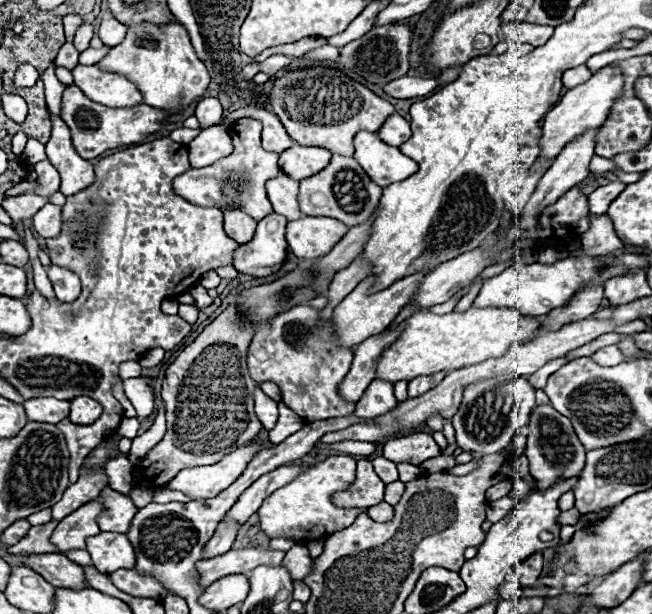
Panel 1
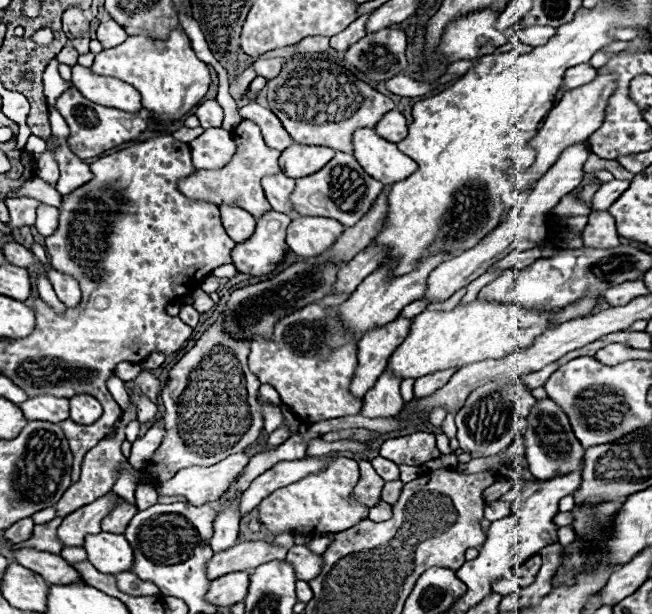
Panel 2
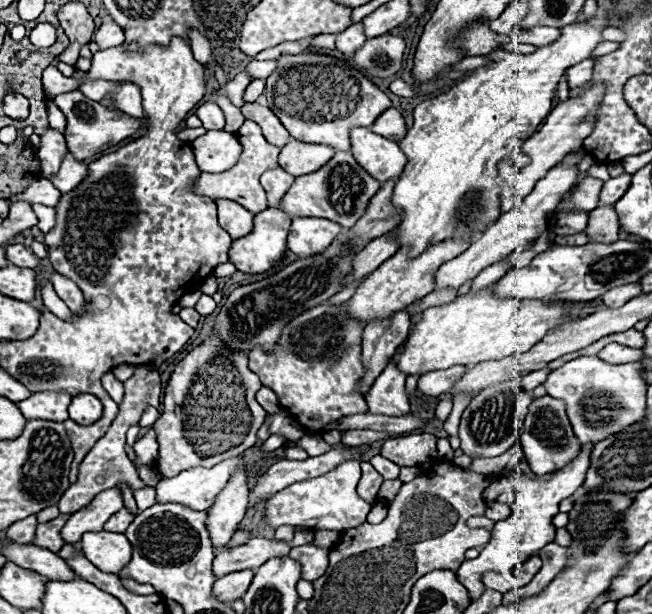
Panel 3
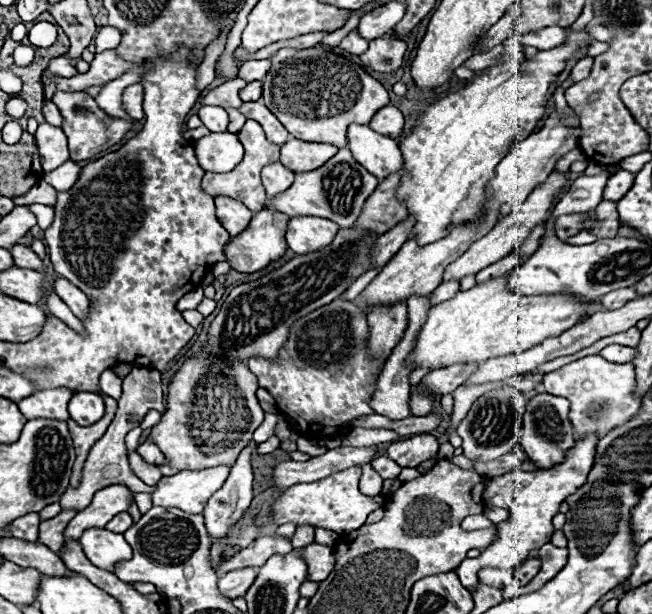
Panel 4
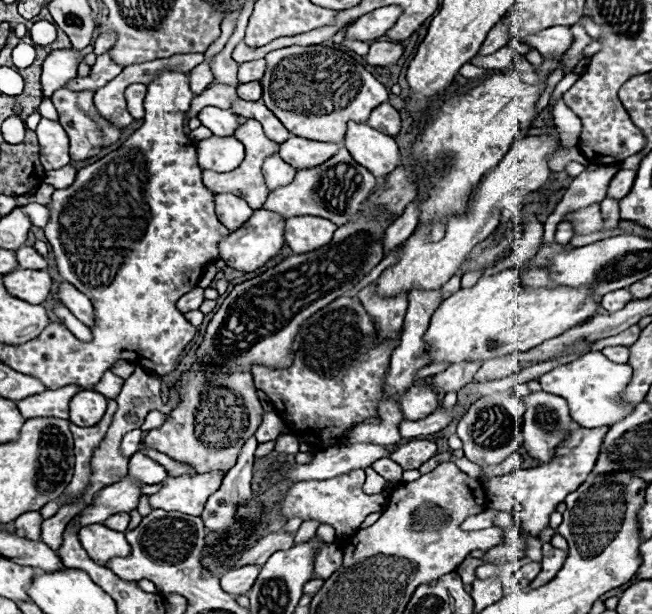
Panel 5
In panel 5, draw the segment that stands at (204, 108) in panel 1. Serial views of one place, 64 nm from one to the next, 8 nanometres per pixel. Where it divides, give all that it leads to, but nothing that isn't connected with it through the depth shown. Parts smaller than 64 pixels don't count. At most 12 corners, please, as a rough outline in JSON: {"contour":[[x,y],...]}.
{"contour":[[206,106],[202,126],[216,136],[232,136],[238,120],[230,110]]}

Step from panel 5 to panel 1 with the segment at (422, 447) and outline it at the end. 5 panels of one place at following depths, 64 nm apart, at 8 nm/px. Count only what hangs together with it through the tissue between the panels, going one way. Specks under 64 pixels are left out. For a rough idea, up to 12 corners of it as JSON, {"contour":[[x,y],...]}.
{"contour":[[410,434],[384,444],[384,458],[422,464],[440,454],[430,434]]}

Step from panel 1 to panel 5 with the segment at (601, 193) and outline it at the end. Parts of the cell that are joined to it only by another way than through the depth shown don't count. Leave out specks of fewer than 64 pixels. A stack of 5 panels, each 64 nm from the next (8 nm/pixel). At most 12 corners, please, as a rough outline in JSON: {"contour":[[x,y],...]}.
{"contour":[[620,170],[608,186],[608,196],[624,198],[636,178],[634,170]]}

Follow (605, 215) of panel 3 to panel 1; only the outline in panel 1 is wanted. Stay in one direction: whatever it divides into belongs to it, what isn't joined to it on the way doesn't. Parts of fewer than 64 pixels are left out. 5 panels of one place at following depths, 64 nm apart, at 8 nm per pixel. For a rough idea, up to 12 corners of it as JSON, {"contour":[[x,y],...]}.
{"contour":[[606,216],[592,220],[582,234],[588,256],[606,256],[624,248]]}

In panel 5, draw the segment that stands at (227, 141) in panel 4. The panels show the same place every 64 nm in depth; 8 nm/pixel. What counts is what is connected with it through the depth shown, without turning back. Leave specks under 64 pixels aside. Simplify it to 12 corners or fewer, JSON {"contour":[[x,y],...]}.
{"contour":[[234,136],[196,144],[202,170],[232,172],[244,158]]}

